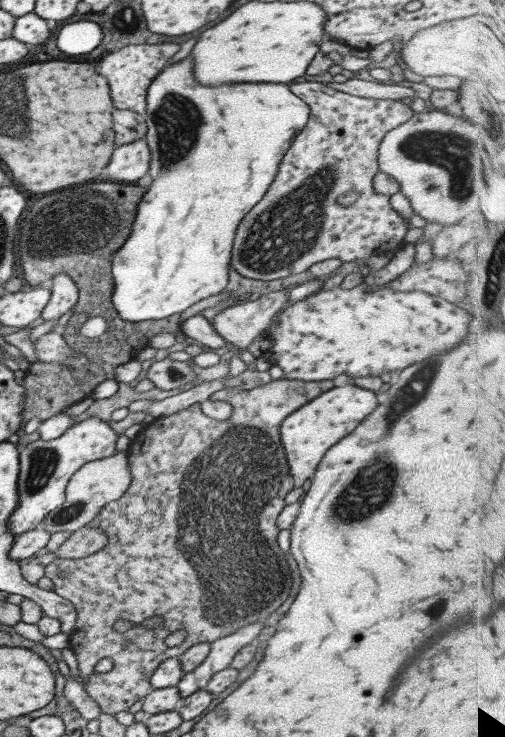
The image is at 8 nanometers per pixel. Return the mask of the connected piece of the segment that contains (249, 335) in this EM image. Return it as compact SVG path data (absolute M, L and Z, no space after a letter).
M288 289L268 291L268 293L260 295L260 297L254 301L244 300L243 302L223 306L221 312L218 312L218 314L214 316L212 324L215 330L232 348L231 354L233 357L229 362L230 367L226 378L227 380L238 377L248 369L248 366L246 366L240 358L234 358L235 353L239 355L248 351L252 342L270 325L272 316L288 306L288 297Z

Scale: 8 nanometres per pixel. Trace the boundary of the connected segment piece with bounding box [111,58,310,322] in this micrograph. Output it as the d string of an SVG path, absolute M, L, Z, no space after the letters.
M186 58L178 64L169 64L158 76L152 80L146 94L146 112L144 114L147 124L145 142L151 152L151 161L148 176L152 178L152 184L147 187L144 196L140 199L136 211L134 228L128 235L124 245L112 256L111 273L114 281L114 292L111 294L111 302L118 311L119 318L128 322L142 322L144 320L160 320L180 314L190 308L192 304L200 302L203 298L214 296L227 287L229 283L230 260L232 258L232 246L236 236L238 225L250 212L262 197L266 194L270 184L274 182L276 172L280 168L282 156L293 144L298 133L306 126L309 120L310 108L298 98L286 84L230 84L220 88L220 102L218 102L218 88L204 88L200 86L192 76L192 58Z

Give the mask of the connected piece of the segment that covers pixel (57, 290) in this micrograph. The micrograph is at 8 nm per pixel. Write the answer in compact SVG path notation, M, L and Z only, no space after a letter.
M66 273L55 274L51 280L53 284L51 297L41 316L46 321L59 319L66 312L74 310L79 299L79 288L70 275Z

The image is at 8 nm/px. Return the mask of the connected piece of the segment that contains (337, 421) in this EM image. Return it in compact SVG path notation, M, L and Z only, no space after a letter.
M340 386L320 394L283 420L280 438L288 458L289 470L294 476L293 486L300 488L308 479L313 478L326 451L348 436L376 406L378 400L374 392L358 386Z

